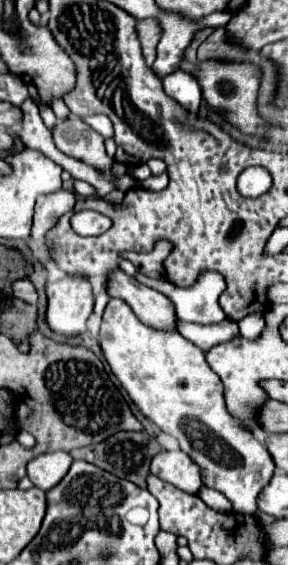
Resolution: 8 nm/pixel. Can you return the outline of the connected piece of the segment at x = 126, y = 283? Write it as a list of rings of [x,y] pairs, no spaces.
[[[121,267],[109,271],[109,275],[105,275],[103,285],[109,297],[123,299],[143,323],[155,329],[175,329],[175,311],[171,301],[159,291],[123,273]]]

